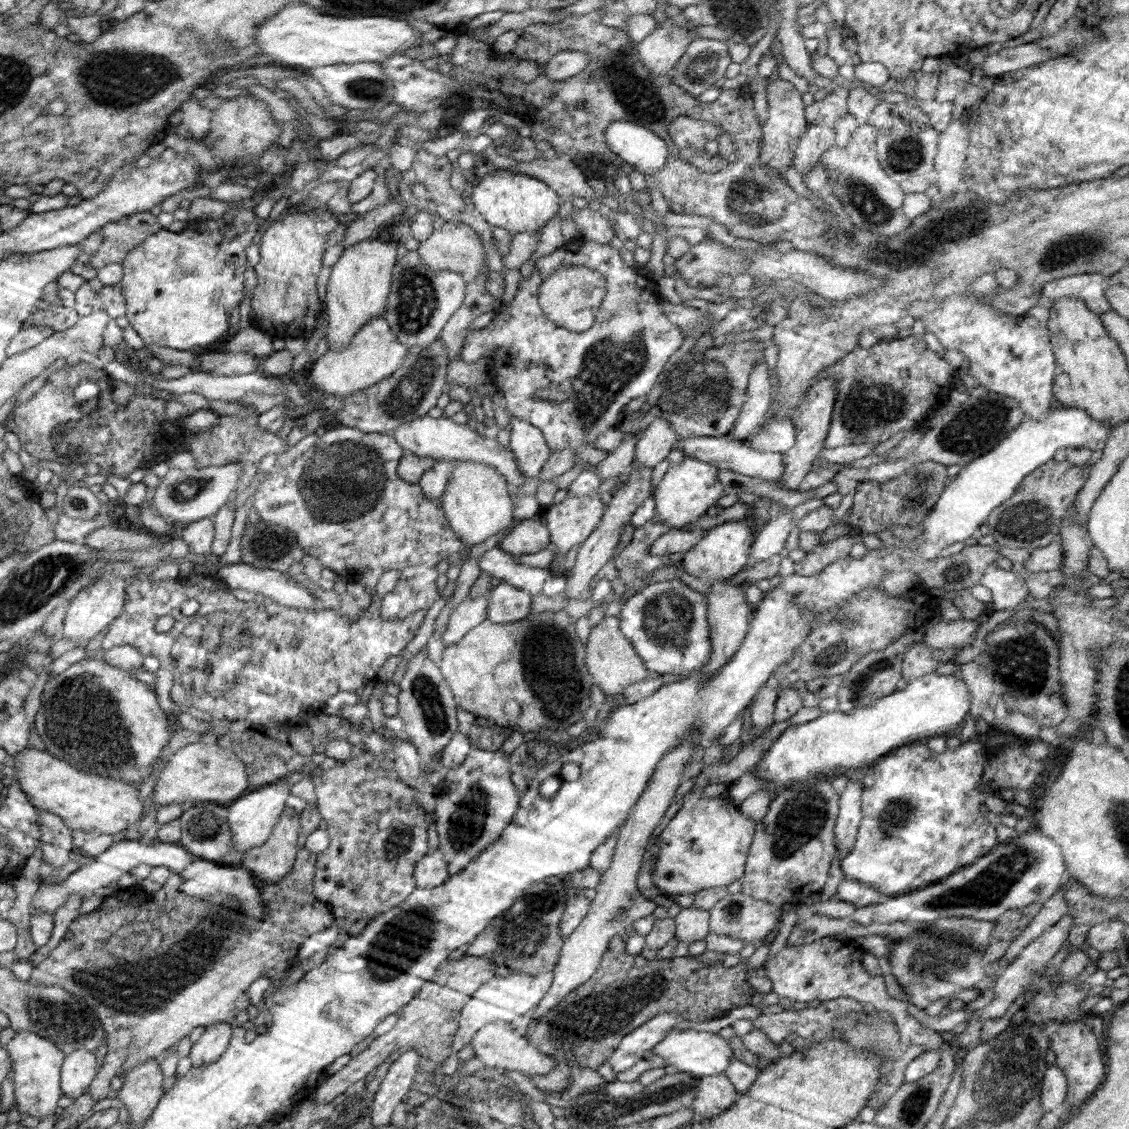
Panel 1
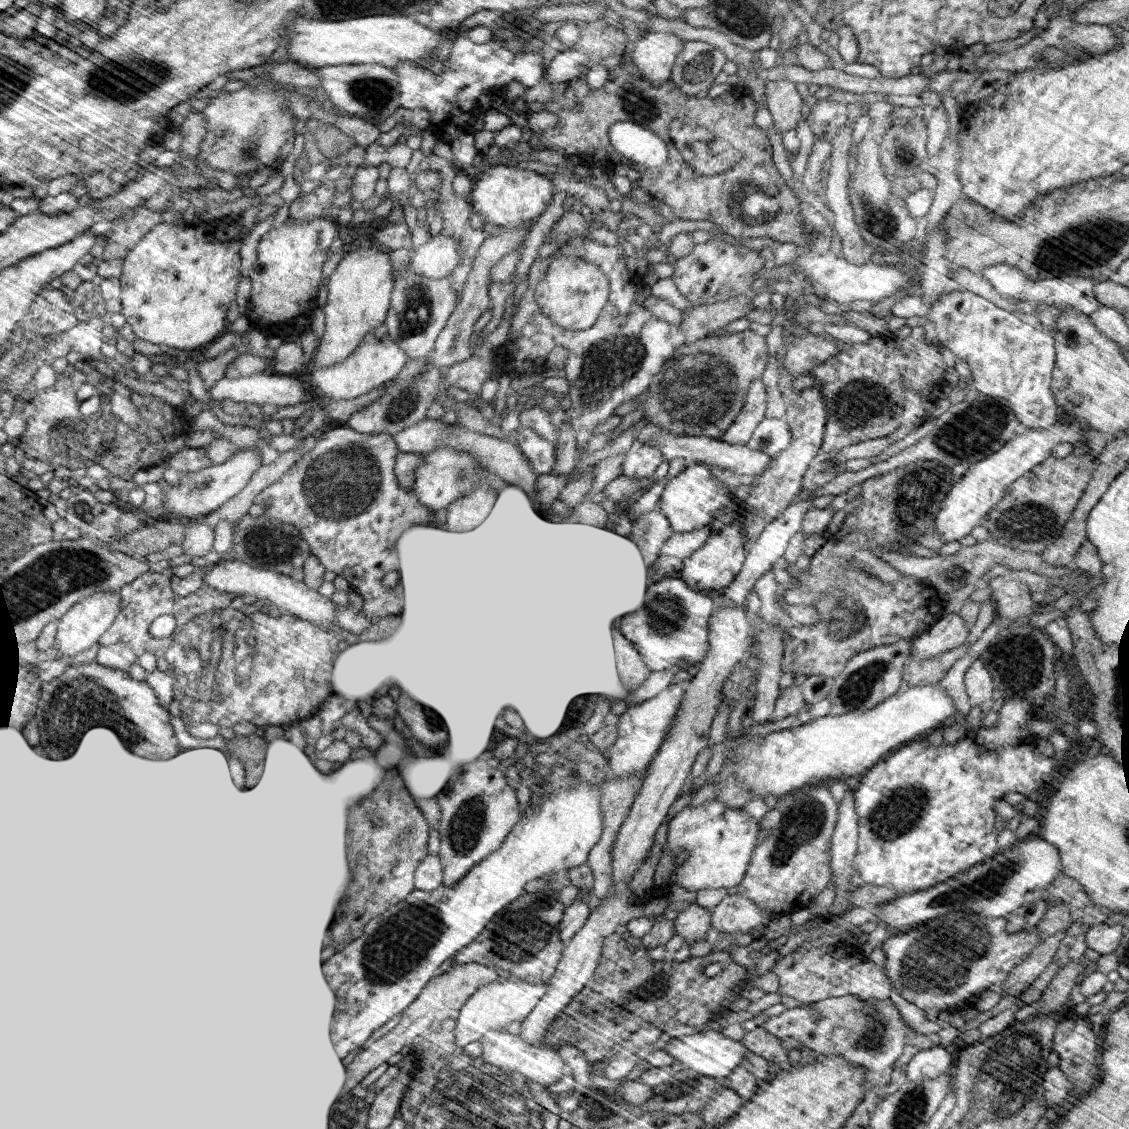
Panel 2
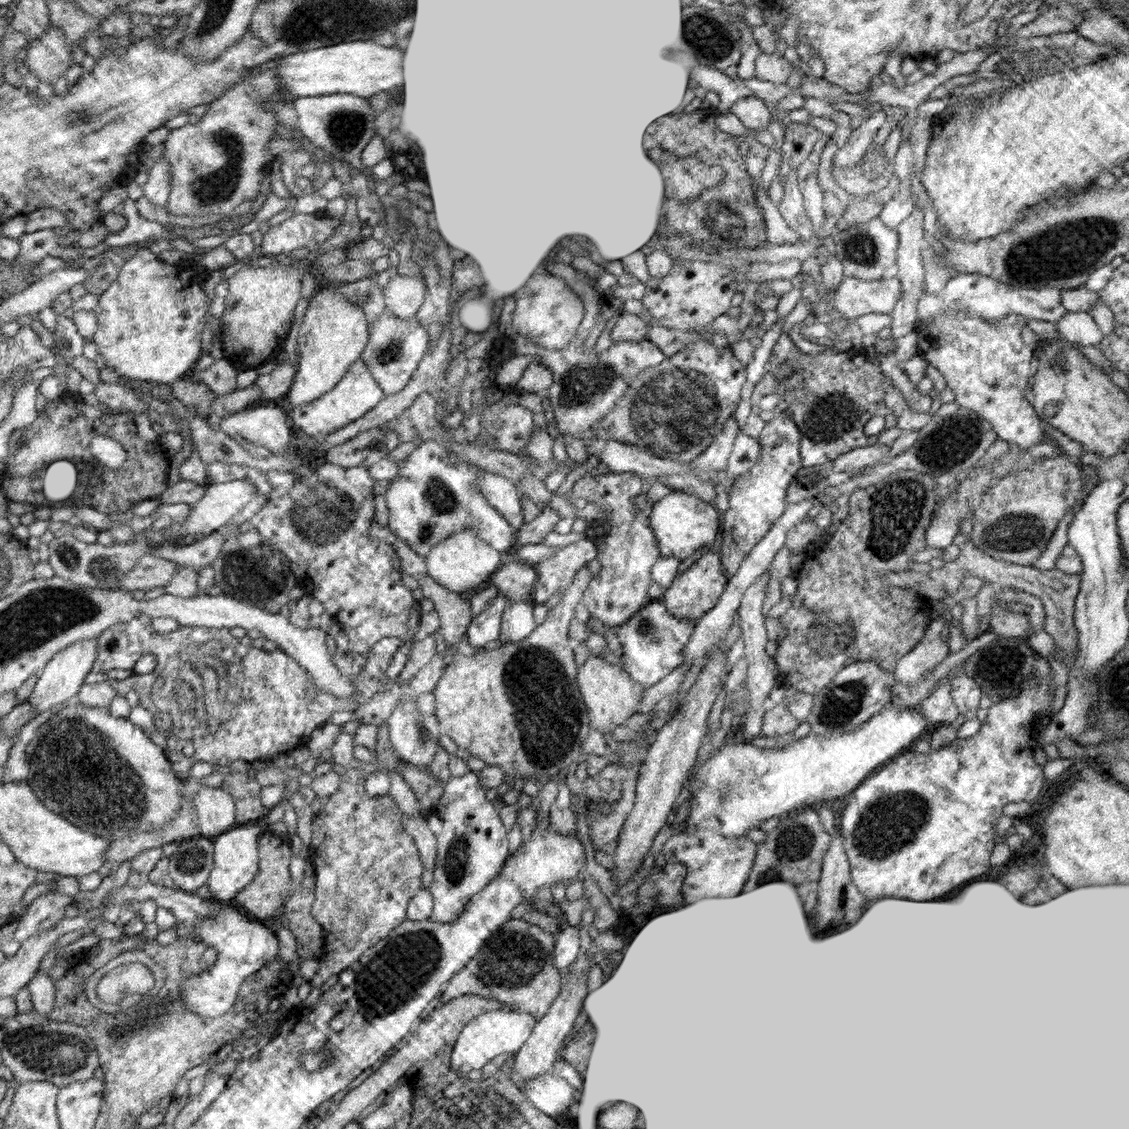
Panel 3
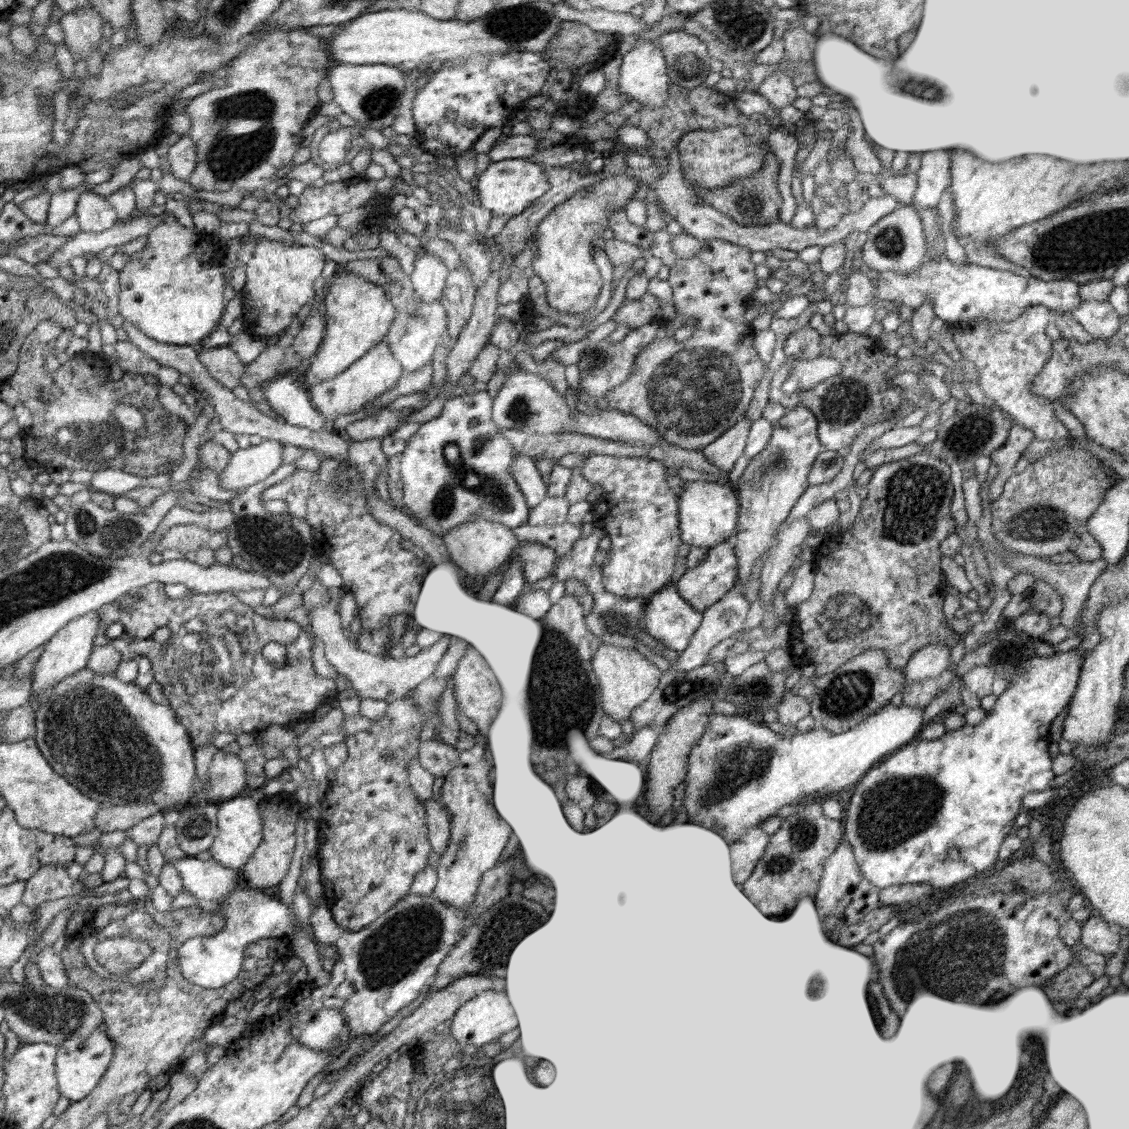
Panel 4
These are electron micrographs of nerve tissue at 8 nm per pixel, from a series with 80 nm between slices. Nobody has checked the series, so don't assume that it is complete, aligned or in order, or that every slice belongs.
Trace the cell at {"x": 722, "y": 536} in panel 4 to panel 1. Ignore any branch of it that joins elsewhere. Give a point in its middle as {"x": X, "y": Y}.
{"x": 690, "y": 491}

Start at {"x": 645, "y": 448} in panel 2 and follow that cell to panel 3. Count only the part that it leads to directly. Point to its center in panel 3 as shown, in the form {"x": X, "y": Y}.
{"x": 628, "y": 547}

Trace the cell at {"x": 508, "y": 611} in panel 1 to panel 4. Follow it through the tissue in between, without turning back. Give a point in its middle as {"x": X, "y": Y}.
{"x": 515, "y": 579}

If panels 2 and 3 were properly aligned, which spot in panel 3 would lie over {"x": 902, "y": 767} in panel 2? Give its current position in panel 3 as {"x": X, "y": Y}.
{"x": 892, "y": 780}

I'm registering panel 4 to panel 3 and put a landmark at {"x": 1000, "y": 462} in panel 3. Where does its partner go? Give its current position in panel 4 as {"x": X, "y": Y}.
{"x": 1020, "y": 452}

